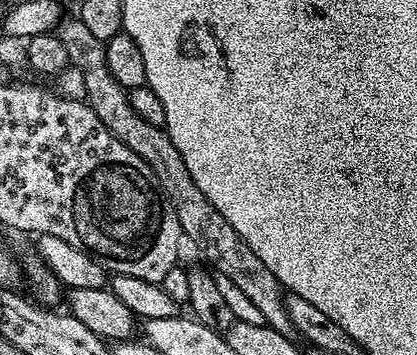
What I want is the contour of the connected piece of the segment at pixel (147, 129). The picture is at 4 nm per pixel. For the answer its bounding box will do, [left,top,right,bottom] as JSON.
[58,19,294,337]

